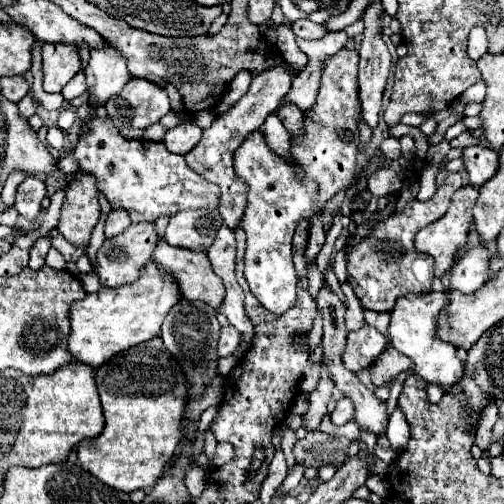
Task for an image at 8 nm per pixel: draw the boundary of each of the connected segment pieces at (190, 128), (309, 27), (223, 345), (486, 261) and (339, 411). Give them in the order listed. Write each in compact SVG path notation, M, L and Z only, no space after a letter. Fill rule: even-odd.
M180 124L172 130L166 132L166 138L164 138L164 144L166 148L172 152L172 154L188 154L200 140L202 136L202 130L196 126L196 124Z
M298 20L292 24L292 32L300 38L306 38L306 40L318 40L322 36L328 34L326 26L324 24L314 24L312 20Z
M224 326L220 330L220 340L218 340L218 358L230 356L240 344L240 334L234 330L234 326Z
M486 244L468 250L462 256L462 260L458 260L456 266L452 268L450 288L460 290L464 294L478 290L488 280L488 268L490 268L490 254Z
M348 398L338 400L334 412L330 412L330 420L332 420L332 424L334 424L334 426L342 426L342 424L350 422L352 418L354 418L354 406L352 406L352 402L350 402Z

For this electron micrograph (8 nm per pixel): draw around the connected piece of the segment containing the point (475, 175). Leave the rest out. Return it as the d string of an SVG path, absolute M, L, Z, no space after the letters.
M470 146L464 150L464 164L468 178L474 186L482 186L498 170L498 152L482 146Z

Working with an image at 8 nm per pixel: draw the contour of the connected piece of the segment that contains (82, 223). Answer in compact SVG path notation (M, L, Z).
M78 170L74 182L66 186L58 232L74 246L88 246L90 234L100 218L98 188L92 174Z

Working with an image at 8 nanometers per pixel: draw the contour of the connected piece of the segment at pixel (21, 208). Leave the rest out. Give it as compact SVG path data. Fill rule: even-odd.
M26 178L16 192L16 202L14 208L20 212L20 216L28 220L36 220L40 212L42 198L46 196L46 184L40 182L38 178Z

